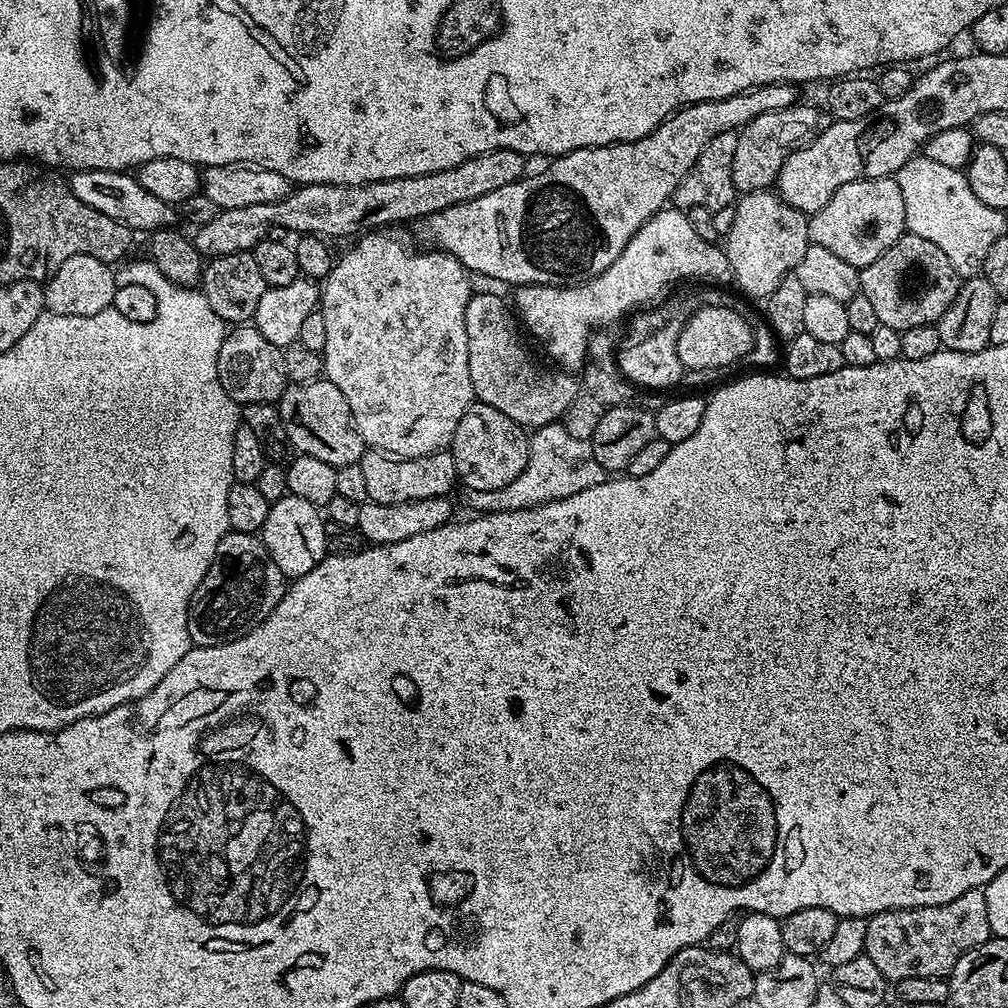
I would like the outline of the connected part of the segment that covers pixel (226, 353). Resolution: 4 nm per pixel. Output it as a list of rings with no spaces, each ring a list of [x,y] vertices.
[[[236,326],[225,335],[222,350],[218,350],[218,378],[222,382],[222,390],[230,394],[235,404],[276,404],[290,381],[286,374],[286,365],[282,362],[282,349],[274,346],[274,342],[266,342],[255,326]]]

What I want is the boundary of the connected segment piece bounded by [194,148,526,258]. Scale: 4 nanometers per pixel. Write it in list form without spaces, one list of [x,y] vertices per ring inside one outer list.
[[[499,148],[466,158],[466,162],[458,162],[456,166],[450,166],[450,170],[438,170],[434,174],[418,174],[408,178],[399,176],[369,184],[296,186],[289,191],[287,198],[278,202],[262,202],[258,206],[238,206],[234,210],[220,211],[214,219],[206,222],[206,226],[195,229],[194,243],[201,257],[211,258],[251,252],[258,242],[269,239],[275,228],[321,238],[355,237],[357,234],[387,229],[387,224],[423,220],[450,206],[458,206],[458,202],[470,202],[470,198],[482,198],[482,194],[490,194],[501,186],[510,186],[510,182],[524,179],[524,164],[526,157],[521,152]]]

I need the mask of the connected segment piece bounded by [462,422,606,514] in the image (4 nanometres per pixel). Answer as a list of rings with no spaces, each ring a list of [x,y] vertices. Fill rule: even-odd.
[[[557,422],[543,425],[531,433],[528,442],[528,457],[526,470],[510,482],[510,486],[502,486],[498,490],[470,490],[464,488],[464,504],[476,514],[486,512],[509,512],[518,508],[533,508],[537,504],[554,502],[562,498],[570,498],[578,494],[580,489],[598,486],[606,479],[602,462],[594,458],[594,450],[589,441],[573,438],[564,428],[563,423]]]

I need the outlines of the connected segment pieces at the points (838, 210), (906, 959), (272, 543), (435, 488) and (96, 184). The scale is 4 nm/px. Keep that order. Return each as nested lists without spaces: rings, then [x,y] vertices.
[[[893,177],[855,180],[838,189],[834,198],[830,198],[826,206],[822,206],[822,210],[811,213],[808,221],[808,238],[811,243],[826,246],[826,250],[838,254],[838,258],[842,258],[845,262],[850,262],[850,266],[862,269],[870,262],[874,262],[874,258],[881,256],[890,246],[894,246],[894,242],[898,242],[900,236],[905,235],[905,218],[902,190],[898,190],[898,182]]]
[[[979,888],[954,898],[954,902],[938,906],[875,912],[867,917],[867,922],[864,955],[878,966],[878,970],[882,970],[884,979],[889,982],[906,978],[947,977],[962,954],[993,939],[990,918],[986,914],[986,898]]]
[[[289,494],[280,500],[271,501],[262,529],[262,539],[270,558],[274,558],[274,566],[282,570],[285,578],[310,574],[310,570],[318,567],[324,557],[329,555],[328,532],[324,524],[326,520],[321,509],[306,502],[306,498]]]
[[[379,450],[365,451],[359,463],[366,481],[366,494],[373,504],[397,504],[414,502],[422,498],[448,496],[452,487],[457,487],[456,467],[451,451],[435,452],[418,458],[393,458]]]
[[[82,168],[67,177],[68,188],[78,198],[78,202],[86,202],[93,210],[106,214],[106,218],[114,218],[114,222],[122,222],[133,233],[151,234],[160,228],[170,228],[177,223],[178,212],[173,205],[162,202],[162,198],[154,198],[148,190],[143,189],[135,175],[127,171],[111,172],[110,170],[94,170]]]

